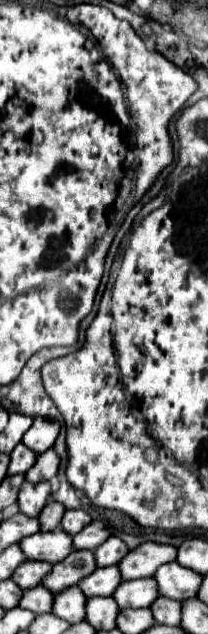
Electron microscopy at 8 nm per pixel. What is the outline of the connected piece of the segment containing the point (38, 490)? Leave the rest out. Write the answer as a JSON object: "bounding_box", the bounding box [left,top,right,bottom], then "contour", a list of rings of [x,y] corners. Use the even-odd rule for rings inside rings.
{"bounding_box":[17,481,51,517],"contour":[[[23,481],[21,489],[19,489],[19,495],[17,495],[19,511],[25,513],[27,517],[37,517],[41,513],[41,509],[45,507],[49,495],[51,495],[49,481],[37,483],[37,485],[33,485],[29,481]]]}

